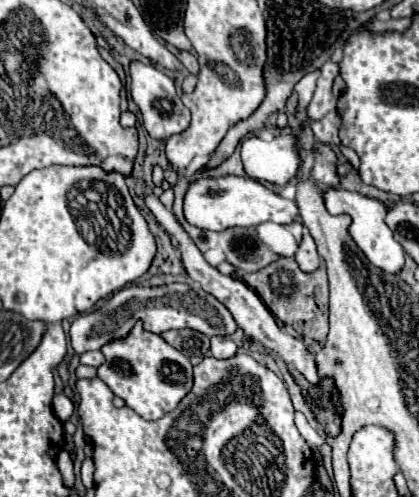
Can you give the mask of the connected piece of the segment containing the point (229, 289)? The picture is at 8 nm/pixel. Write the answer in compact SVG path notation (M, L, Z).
M150 190L146 192L146 198L144 198L144 200L146 200L146 206L150 208L150 212L156 216L156 220L162 224L162 228L178 242L178 252L180 252L180 256L182 256L182 264L184 264L188 276L190 276L196 284L200 284L200 288L202 288L204 292L212 294L216 300L220 300L220 302L232 312L236 324L244 330L244 336L246 336L250 342L256 342L256 344L262 344L262 346L268 348L268 350L274 350L288 366L294 366L308 382L314 382L314 384L322 382L322 376L320 376L318 370L316 370L314 354L310 354L310 352L306 350L306 346L304 346L304 342L302 342L300 338L290 336L288 332L284 332L284 330L276 324L276 320L274 320L274 316L268 312L268 308L262 306L262 300L258 298L258 294L256 294L254 290L250 290L244 282L234 280L232 276L224 276L224 274L220 274L216 268L212 268L212 266L204 260L202 252L196 248L196 244L190 240L190 236L182 230L182 226L180 226L178 220L174 218L174 214L172 214L170 210L166 210L164 204L162 204Z

